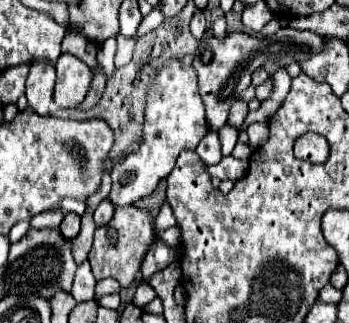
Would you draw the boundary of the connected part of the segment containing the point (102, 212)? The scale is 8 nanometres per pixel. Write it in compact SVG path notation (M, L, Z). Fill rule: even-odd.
M103 199L99 205L97 205L97 209L93 211L93 217L95 217L95 225L105 225L105 223L109 223L109 219L113 217L113 211L115 211L115 207L113 207L113 203L109 203L109 199Z

